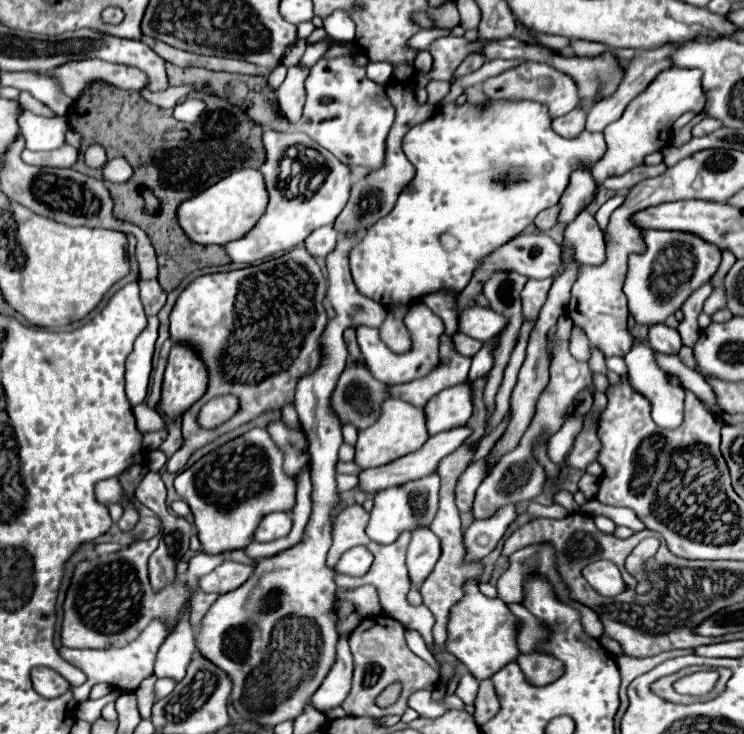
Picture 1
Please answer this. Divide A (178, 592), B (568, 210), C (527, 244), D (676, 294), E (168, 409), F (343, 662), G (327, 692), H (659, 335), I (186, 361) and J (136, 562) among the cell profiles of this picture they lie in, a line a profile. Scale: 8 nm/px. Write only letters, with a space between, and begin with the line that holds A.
A J
B
C
D
E I
F G
H

